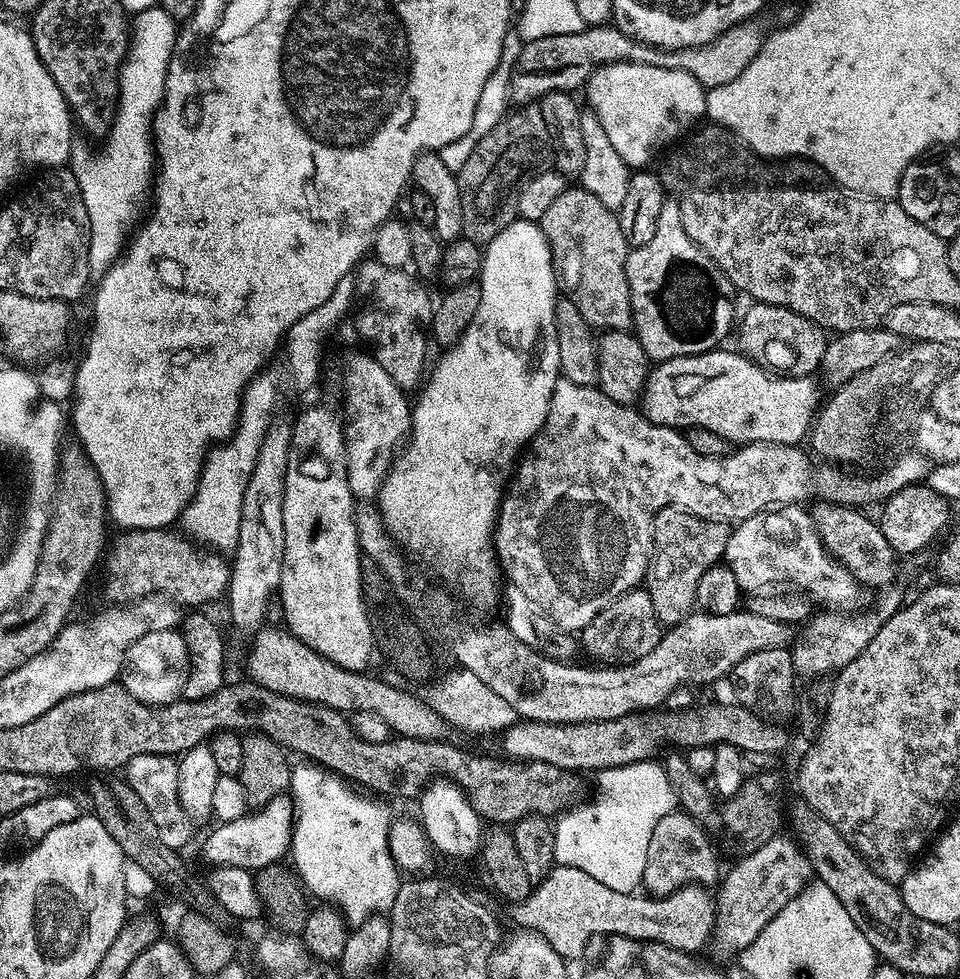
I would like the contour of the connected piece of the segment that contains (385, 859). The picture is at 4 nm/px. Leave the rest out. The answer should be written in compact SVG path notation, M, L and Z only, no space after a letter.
M300 762L300 765L297 763L293 767L290 795L295 804L295 823L292 827L291 863L305 889L320 899L317 901L335 906L352 926L364 924L377 914L387 913L402 883L402 872L388 849L388 812L382 805L367 800L372 798L359 794L364 795L345 783L335 772L329 772L319 764Z

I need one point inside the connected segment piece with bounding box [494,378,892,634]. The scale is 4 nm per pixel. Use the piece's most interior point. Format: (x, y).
(586, 492)

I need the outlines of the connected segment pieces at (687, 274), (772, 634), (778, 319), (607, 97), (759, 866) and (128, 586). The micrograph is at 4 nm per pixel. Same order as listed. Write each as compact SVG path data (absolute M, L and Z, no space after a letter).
M698 249L700 260L672 260L664 276L662 286L652 294L660 312L660 318L666 326L666 332L676 338L688 356L697 356L715 352L720 344L732 332L732 319L736 316L736 304L732 301L734 289L728 280L728 273L711 260L707 254Z
M737 610L726 616L709 612L693 611L682 622L671 625L661 635L660 644L650 650L652 656L682 656L682 664L688 664L688 686L712 684L727 677L750 654L758 650L778 650L788 648L794 640L792 628L783 619L762 618L747 610Z
M759 302L751 306L753 308L745 314L744 329L740 332L739 347L743 355L776 374L783 374L789 378L811 377L812 371L823 362L824 356L826 360L826 353L830 348L829 337L824 337L825 329L813 320L807 320L792 308Z
M621 60L618 64L603 64L601 68L597 68L587 82L587 92L587 107L595 112L614 150L618 150L618 154L633 170L647 169L656 152L662 151L671 140L679 141L693 127L691 124L699 116L703 117L708 110L706 88L698 78L683 72L681 68L635 64L630 60Z
M778 834L770 842L766 842L766 846L758 846L758 850L741 855L740 861L729 872L727 869L723 873L718 884L720 893L716 892L714 896L715 920L710 941L710 949L712 948L713 954L718 959L728 960L727 962L735 961L740 952L746 950L746 946L750 946L750 942L754 942L754 938L758 938L762 930L766 930L766 926L775 918L778 910L782 910L782 906L786 906L786 902L793 900L813 879L812 863L804 855L795 839L785 836Z
M130 528L121 531L113 544L111 541L102 560L104 596L108 602L119 606L131 604L133 600L140 600L144 596L165 596L188 609L208 604L219 596L221 599L227 593L229 561L215 551L201 550L179 531L172 531L176 530Z

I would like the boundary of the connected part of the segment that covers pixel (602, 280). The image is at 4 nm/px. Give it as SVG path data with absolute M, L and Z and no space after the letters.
M583 186L565 187L538 223L552 251L559 283L572 295L579 319L596 330L633 327L632 295L626 278L630 236L613 209L602 206Z

